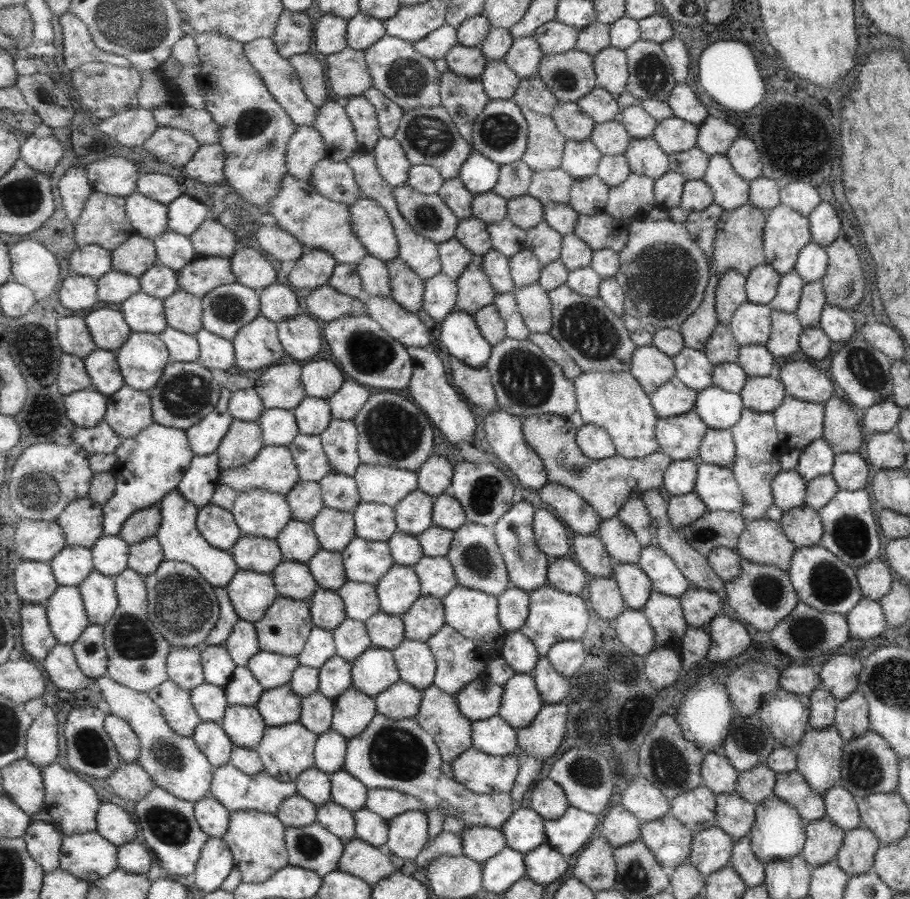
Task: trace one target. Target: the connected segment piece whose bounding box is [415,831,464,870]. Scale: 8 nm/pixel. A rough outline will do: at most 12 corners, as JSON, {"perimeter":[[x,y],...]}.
{"perimeter":[[445,832],[430,840],[415,859],[419,869],[441,856],[464,854],[461,834]]}

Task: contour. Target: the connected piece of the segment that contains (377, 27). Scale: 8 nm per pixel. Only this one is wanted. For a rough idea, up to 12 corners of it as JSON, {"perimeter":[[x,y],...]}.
{"perimeter":[[360,13],[349,19],[348,46],[367,50],[387,34],[385,22]]}

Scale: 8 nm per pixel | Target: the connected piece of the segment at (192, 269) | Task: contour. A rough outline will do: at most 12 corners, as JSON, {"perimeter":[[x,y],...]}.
{"perimeter":[[200,256],[178,274],[181,290],[202,299],[238,282],[232,259]]}

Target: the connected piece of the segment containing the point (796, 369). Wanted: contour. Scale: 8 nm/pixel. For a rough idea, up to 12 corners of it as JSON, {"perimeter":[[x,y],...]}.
{"perimeter":[[801,360],[783,364],[787,395],[822,404],[837,392],[821,370]]}

